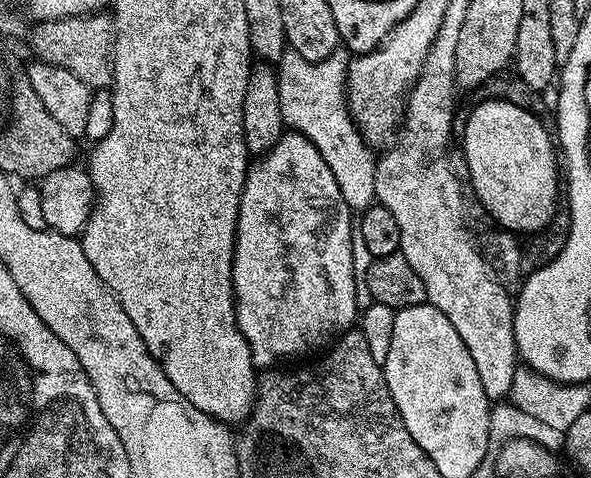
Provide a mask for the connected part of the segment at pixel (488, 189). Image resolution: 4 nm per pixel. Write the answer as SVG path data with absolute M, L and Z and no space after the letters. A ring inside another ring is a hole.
M483 102L467 118L463 126L463 147L461 153L467 161L471 177L470 189L475 189L479 202L496 218L498 225L508 232L520 235L543 230L555 218L555 205L560 205L559 166L555 163L557 146L547 135L547 130L526 110L515 102Z

